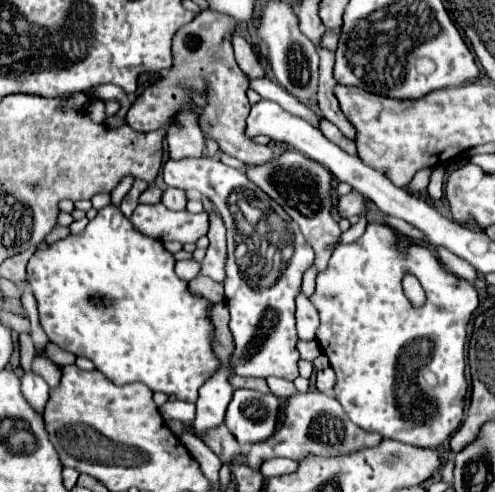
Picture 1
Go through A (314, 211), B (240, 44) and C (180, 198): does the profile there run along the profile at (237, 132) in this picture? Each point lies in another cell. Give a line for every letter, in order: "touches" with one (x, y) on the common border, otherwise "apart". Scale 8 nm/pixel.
A: touches (262, 163)
B: touches (235, 57)
C: apart

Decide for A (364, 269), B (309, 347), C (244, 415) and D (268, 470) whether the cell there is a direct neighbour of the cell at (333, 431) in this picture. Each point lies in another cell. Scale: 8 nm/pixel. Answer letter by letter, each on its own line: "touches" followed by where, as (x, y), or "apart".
A: touches (351, 420)
B: apart
C: touches (267, 438)
D: touches (275, 457)

